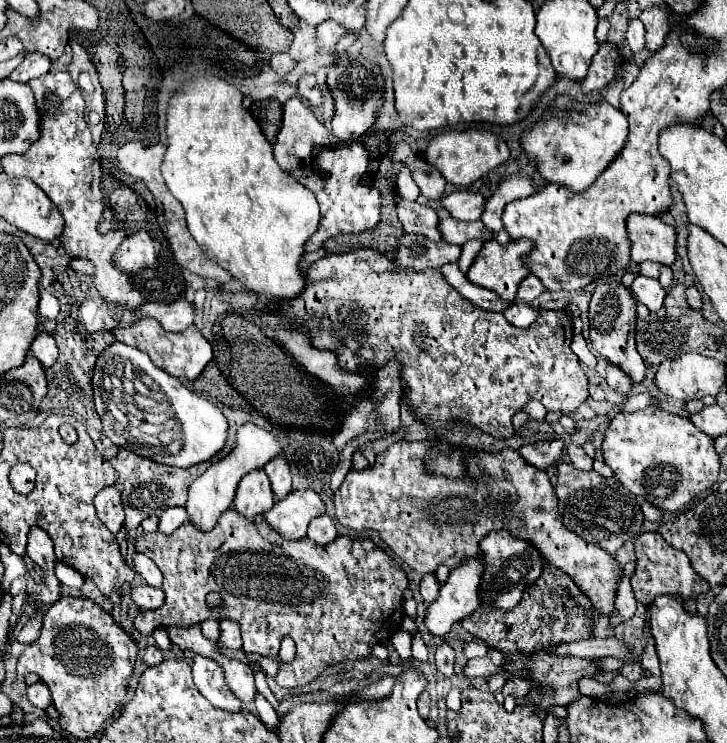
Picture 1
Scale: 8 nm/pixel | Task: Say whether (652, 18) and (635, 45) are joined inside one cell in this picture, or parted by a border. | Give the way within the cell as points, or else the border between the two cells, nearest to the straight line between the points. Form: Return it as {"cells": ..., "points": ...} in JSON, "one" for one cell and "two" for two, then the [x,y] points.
{"cells":"two","points":[[639,18],[645,27],[646,48]]}

